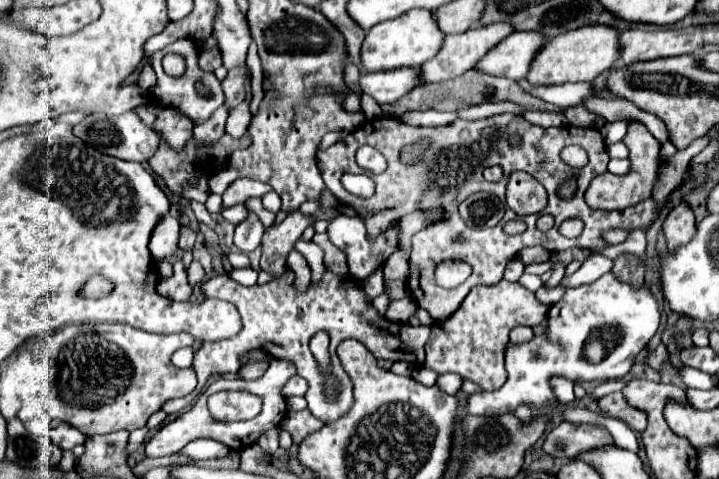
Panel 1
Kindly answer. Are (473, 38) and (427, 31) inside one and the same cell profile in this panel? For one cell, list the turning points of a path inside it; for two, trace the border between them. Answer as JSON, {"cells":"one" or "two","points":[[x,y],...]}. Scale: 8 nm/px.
{"cells":"two","points":[[420,67],[426,61],[429,61],[432,57],[434,57],[436,53],[438,53],[443,43],[443,36]]}

